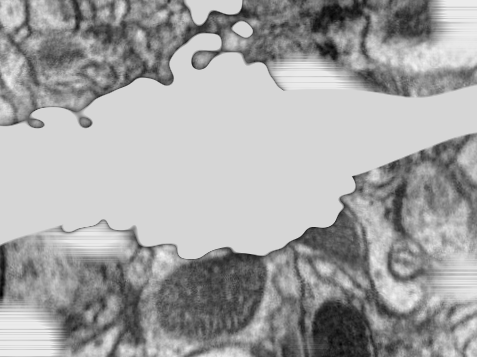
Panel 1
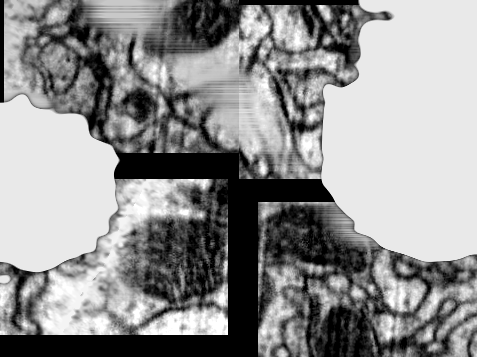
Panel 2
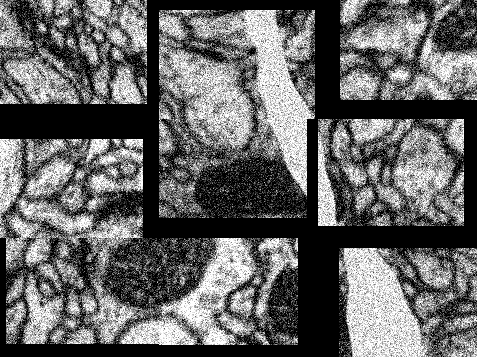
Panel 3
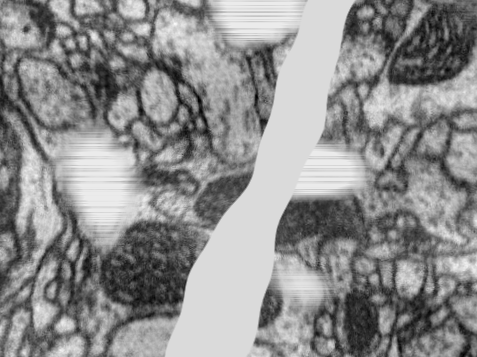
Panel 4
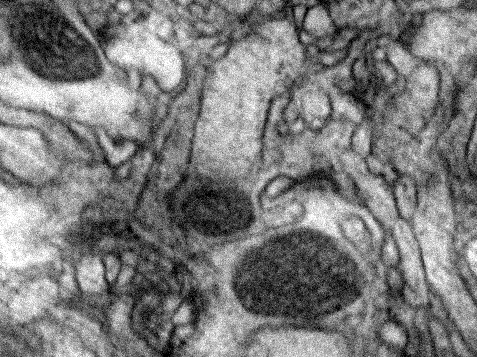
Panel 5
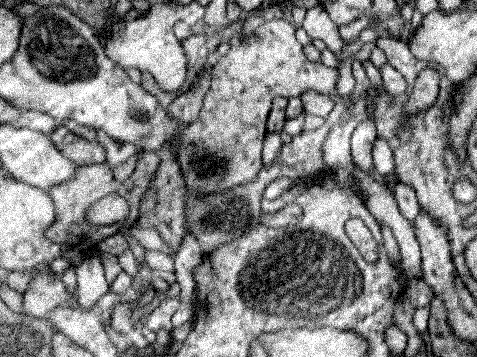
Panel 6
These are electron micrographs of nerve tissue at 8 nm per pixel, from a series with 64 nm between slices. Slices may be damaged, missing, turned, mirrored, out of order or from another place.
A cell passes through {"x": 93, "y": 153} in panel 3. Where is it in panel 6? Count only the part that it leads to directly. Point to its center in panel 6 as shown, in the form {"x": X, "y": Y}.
{"x": 60, "y": 68}

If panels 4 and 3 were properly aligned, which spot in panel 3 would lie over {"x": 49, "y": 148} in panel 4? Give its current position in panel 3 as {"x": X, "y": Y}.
{"x": 27, "y": 173}

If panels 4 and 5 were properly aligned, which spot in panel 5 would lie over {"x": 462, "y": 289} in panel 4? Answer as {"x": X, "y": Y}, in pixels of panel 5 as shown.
{"x": 33, "y": 282}

